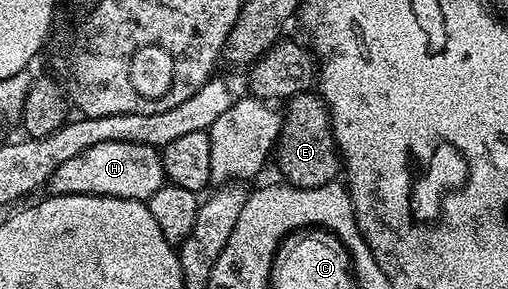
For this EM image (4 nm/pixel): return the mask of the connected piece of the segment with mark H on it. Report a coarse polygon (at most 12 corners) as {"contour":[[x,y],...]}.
{"contour":[[99,142],[48,178],[52,194],[147,202],[161,151]]}

